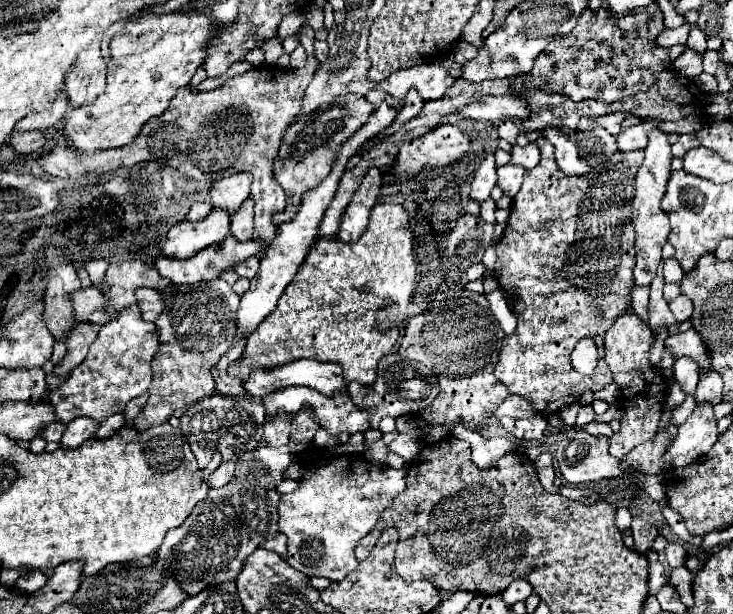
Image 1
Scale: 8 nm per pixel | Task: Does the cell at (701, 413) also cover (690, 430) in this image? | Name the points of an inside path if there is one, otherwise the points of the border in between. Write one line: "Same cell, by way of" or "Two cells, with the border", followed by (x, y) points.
Same cell, by way of (699, 423)

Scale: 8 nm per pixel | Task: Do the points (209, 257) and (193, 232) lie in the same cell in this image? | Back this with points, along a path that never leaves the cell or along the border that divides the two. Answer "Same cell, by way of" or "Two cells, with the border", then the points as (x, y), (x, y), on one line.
Two cells, with the border (161, 254), (170, 258), (187, 260), (198, 254), (200, 250), (204, 250), (204, 248), (212, 244), (222, 243), (230, 236)

